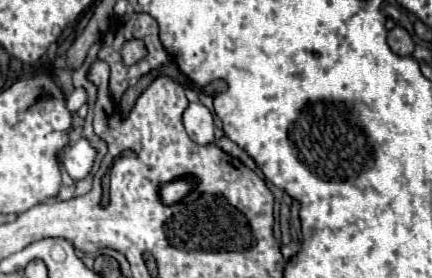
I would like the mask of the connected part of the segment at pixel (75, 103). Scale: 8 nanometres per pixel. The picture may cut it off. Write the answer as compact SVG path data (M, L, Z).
M76 89L76 91L68 97L66 107L68 107L70 113L76 113L76 111L84 105L84 101L86 101L86 91L84 91L84 89Z

